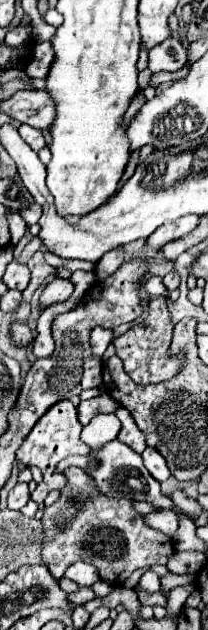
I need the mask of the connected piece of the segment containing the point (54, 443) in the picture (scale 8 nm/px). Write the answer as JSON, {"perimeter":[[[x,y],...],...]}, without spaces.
{"perimeter":[[[62,400],[60,404],[54,404],[38,422],[36,426],[30,430],[30,434],[24,438],[22,446],[18,448],[16,456],[20,462],[24,462],[26,466],[38,466],[44,472],[44,480],[38,484],[38,488],[32,492],[32,500],[42,504],[44,498],[52,492],[52,490],[60,490],[64,488],[64,476],[56,474],[56,464],[60,460],[64,460],[70,454],[86,454],[90,452],[90,446],[86,446],[80,440],[80,432],[82,432],[82,424],[78,422],[78,414],[76,414],[76,406],[70,400]]]}

